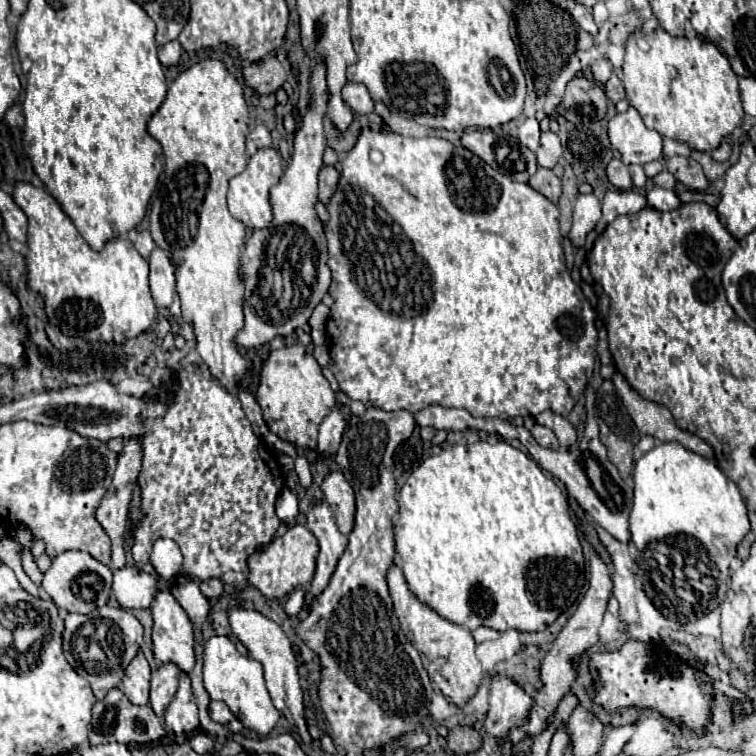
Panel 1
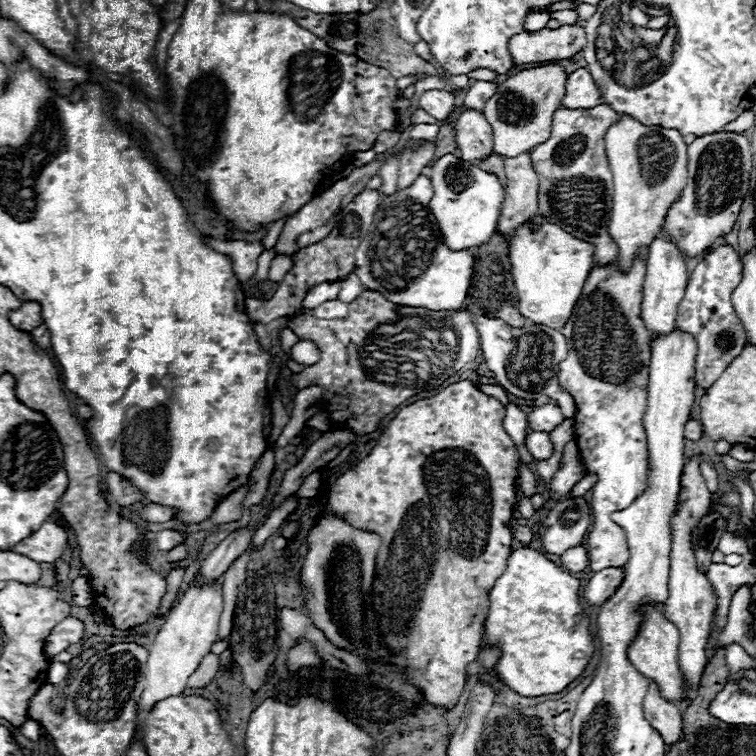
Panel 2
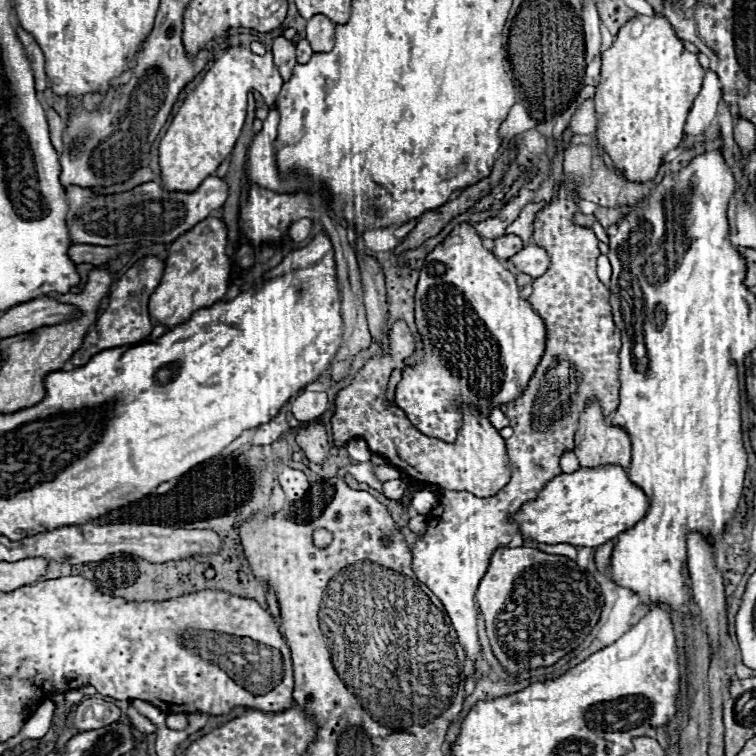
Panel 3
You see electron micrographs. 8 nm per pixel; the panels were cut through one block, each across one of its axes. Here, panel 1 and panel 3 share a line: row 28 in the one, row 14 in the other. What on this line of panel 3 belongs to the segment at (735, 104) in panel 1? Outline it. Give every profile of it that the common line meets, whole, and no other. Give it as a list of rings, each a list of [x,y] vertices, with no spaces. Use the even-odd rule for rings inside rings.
[[[662,14],[630,18],[620,28],[616,42],[602,52],[600,84],[594,96],[600,118],[596,138],[612,158],[614,168],[628,180],[652,180],[666,152],[678,148],[690,104],[702,88],[704,74],[698,54],[684,48],[684,42]]]

